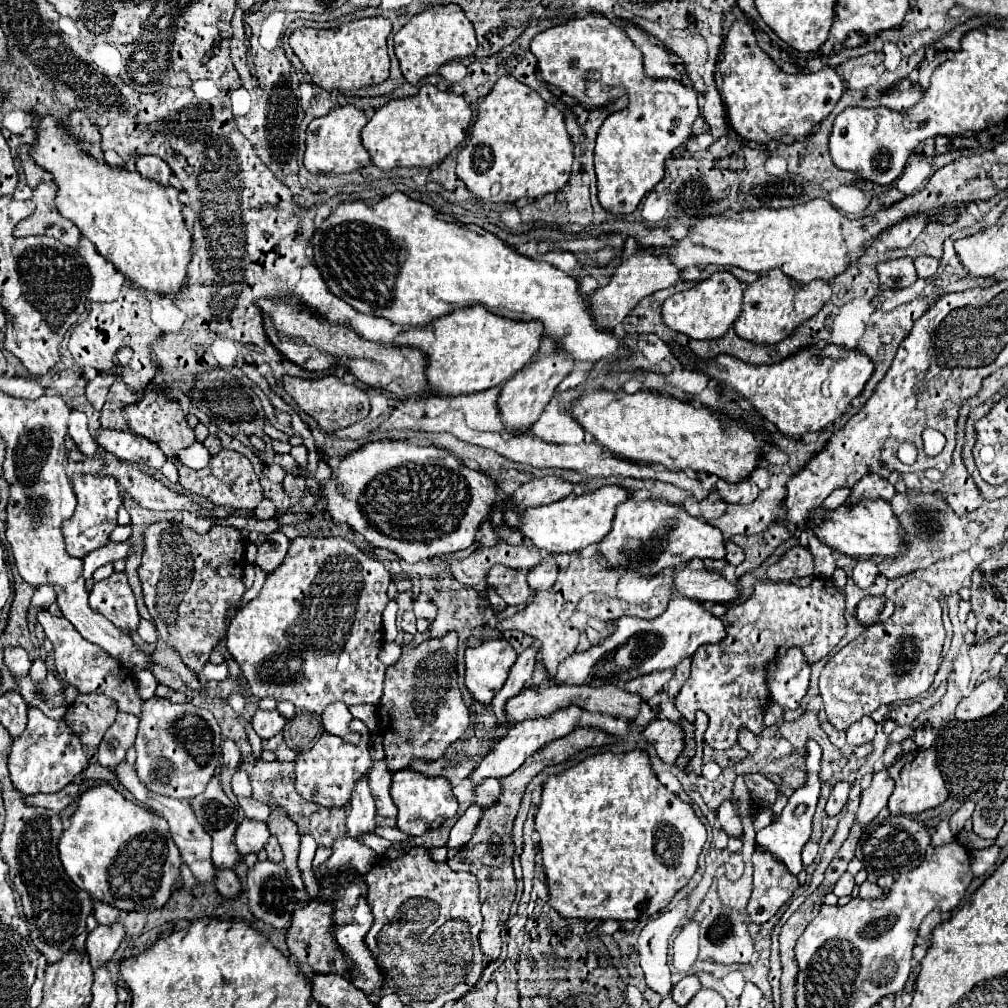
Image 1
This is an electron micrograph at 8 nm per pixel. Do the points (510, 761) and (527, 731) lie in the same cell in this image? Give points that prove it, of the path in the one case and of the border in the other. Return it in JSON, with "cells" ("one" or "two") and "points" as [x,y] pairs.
{"cells":"one","points":[[515,746]]}

